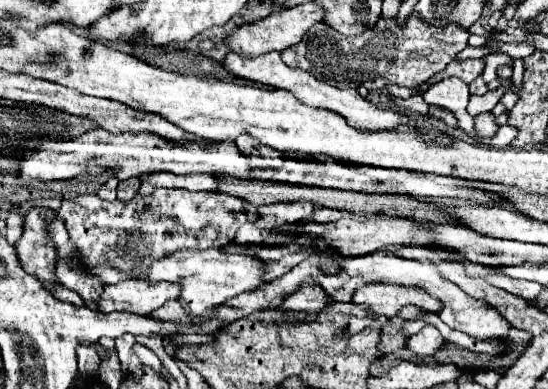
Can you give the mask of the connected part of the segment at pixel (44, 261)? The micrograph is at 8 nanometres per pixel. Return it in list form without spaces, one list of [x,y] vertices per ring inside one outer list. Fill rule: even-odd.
[[[32,209],[24,217],[24,231],[16,251],[20,265],[28,275],[34,275],[38,281],[56,287],[58,279],[54,275],[54,245],[50,245],[50,241],[42,241],[42,233],[46,233],[46,221],[50,221],[50,217],[54,217],[54,211],[50,209]]]

